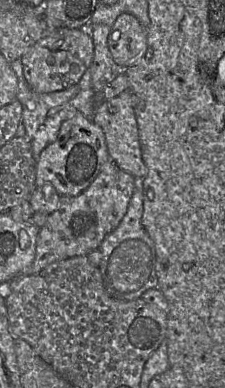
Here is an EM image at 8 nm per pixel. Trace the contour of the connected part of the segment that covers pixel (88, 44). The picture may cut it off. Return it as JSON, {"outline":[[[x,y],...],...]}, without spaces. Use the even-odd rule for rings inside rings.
{"outline":[[[57,28],[47,30],[34,46],[21,57],[24,78],[36,93],[51,93],[76,85],[94,58],[94,42],[85,29]]]}

